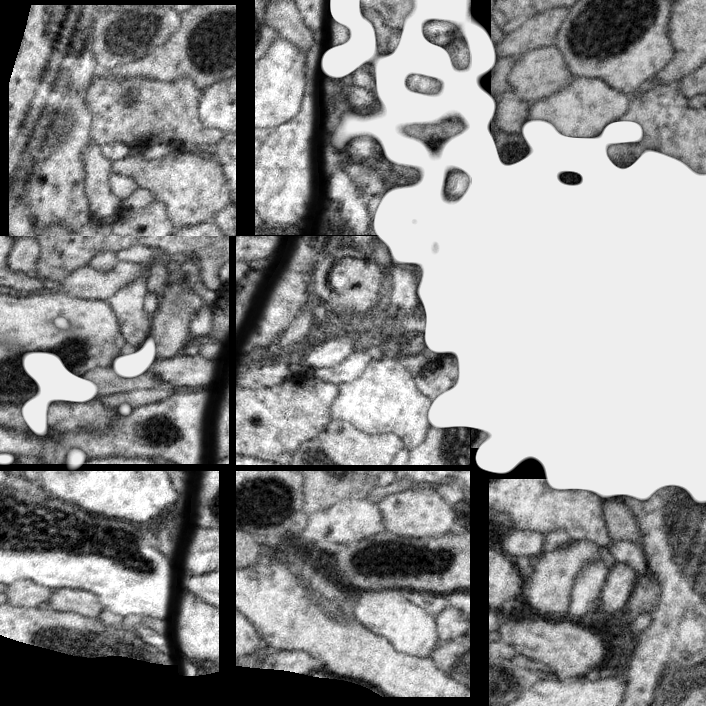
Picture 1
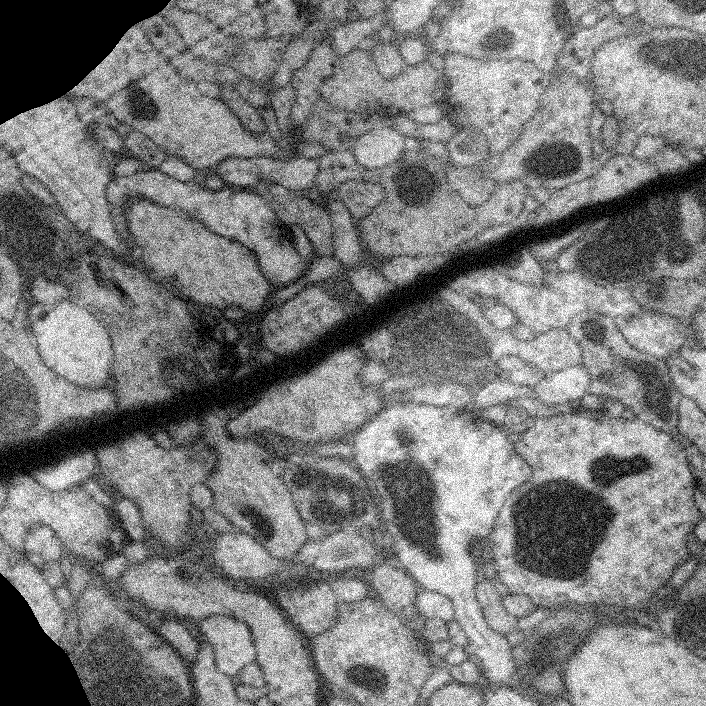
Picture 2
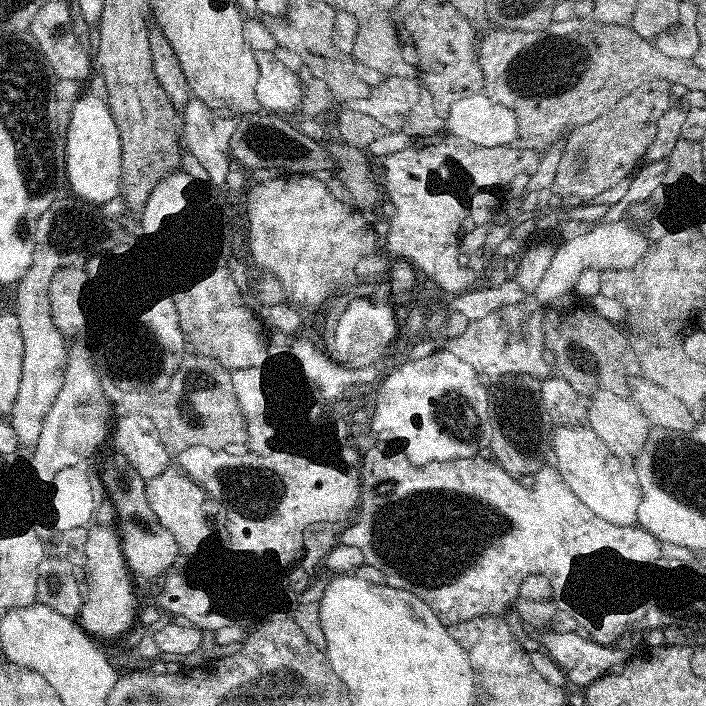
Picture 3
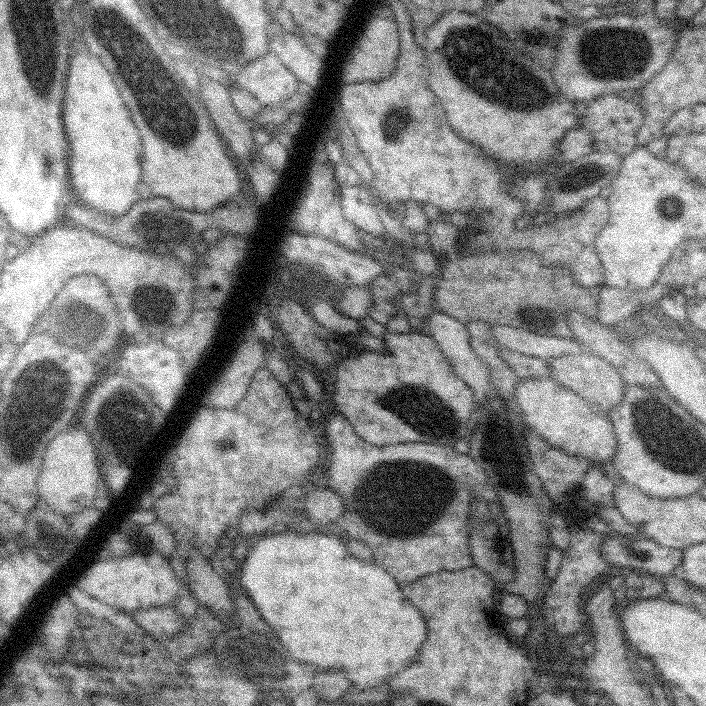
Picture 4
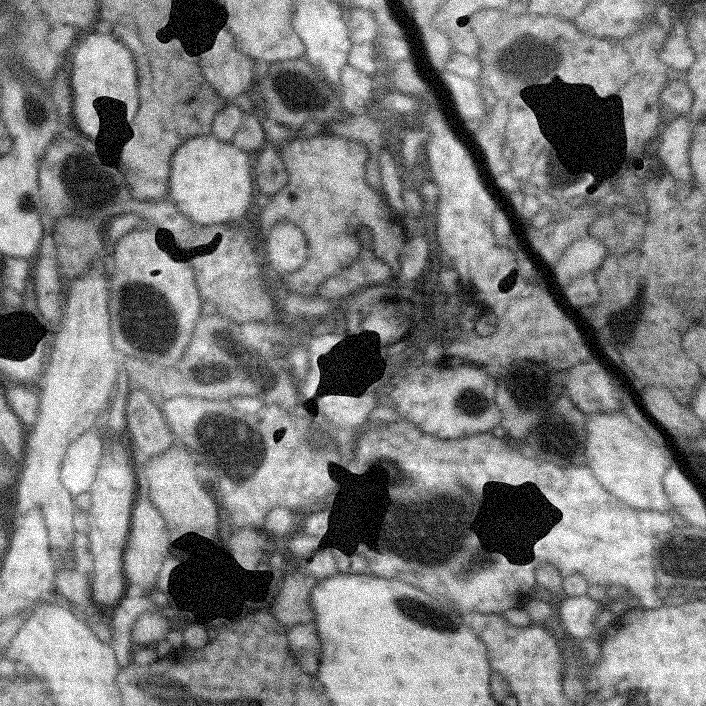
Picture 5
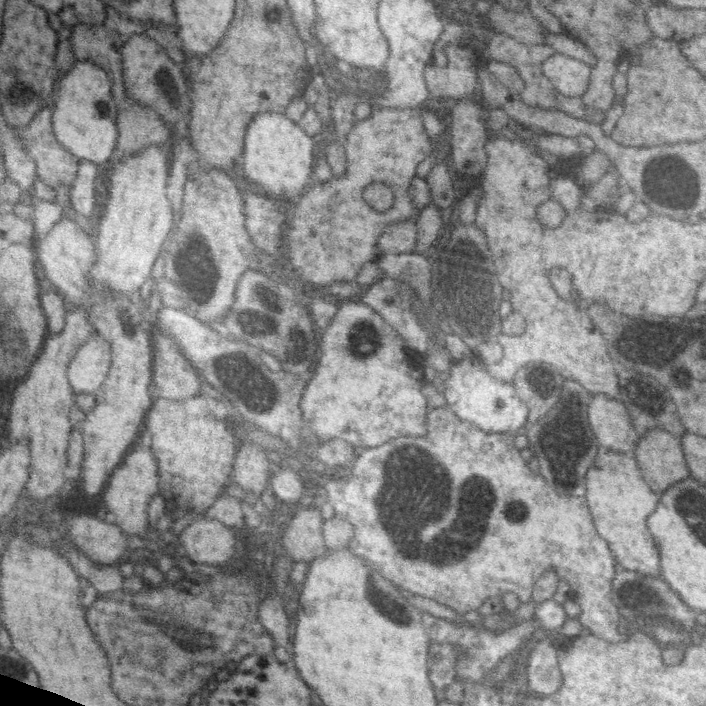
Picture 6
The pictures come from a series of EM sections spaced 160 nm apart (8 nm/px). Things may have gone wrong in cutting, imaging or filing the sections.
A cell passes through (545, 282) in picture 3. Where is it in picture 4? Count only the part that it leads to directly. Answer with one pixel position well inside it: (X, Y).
(656, 208)

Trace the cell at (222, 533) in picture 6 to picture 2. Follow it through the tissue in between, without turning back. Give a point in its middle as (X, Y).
(458, 705)

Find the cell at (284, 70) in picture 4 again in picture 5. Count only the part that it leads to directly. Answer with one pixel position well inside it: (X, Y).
(318, 22)

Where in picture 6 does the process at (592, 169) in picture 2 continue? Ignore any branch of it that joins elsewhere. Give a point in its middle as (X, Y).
(675, 181)

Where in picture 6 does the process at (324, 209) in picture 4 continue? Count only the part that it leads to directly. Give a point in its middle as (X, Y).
(334, 233)

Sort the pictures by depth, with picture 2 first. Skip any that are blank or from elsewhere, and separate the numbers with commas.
2, 6, 5, 3, 1, 4

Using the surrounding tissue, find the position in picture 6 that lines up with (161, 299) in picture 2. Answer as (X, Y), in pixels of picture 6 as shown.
(300, 30)

